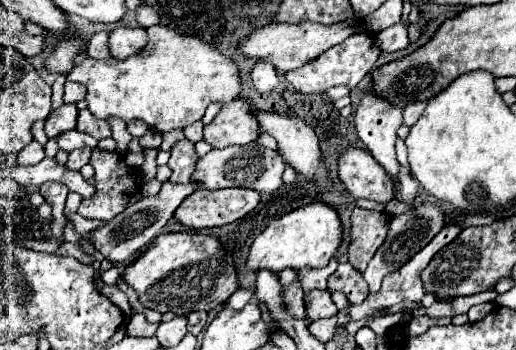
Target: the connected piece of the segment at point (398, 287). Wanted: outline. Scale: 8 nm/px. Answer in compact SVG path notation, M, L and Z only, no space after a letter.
M449 222L449 224L439 232L439 236L435 236L435 238L431 240L431 244L427 244L421 252L417 252L405 266L401 266L399 270L395 270L395 272L391 272L391 274L387 274L387 276L383 278L383 286L381 286L381 290L377 292L377 296L369 294L367 300L365 300L361 306L349 306L349 308L347 308L349 318L351 318L351 320L361 320L361 318L367 318L367 316L371 316L371 314L375 314L375 312L379 312L379 310L383 310L383 308L389 308L389 306L393 306L393 304L401 304L401 302L405 302L405 300L409 300L409 302L421 302L421 300L423 300L421 270L431 262L431 258L433 258L443 246L447 246L451 240L455 240L455 236L459 236L461 230L463 230L463 228L459 228L455 222Z

